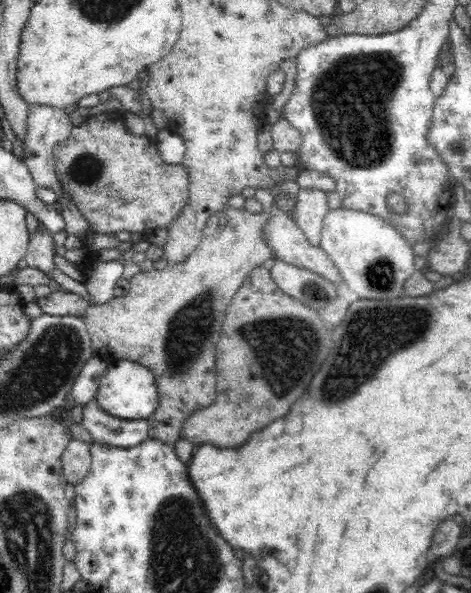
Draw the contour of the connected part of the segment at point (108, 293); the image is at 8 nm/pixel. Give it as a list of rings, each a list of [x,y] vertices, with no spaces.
[[[122,257],[114,261],[106,261],[106,263],[96,261],[92,265],[92,271],[88,271],[88,277],[86,277],[88,293],[92,295],[90,299],[92,305],[108,303],[114,299],[114,287],[124,273],[124,265],[126,261]]]

